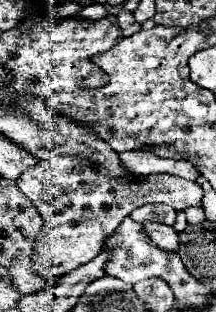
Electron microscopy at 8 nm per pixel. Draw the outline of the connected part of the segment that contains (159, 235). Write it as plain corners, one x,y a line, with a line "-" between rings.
144,223
144,233
150,237
150,241
160,247
162,251
176,251
178,247
178,233
162,223

